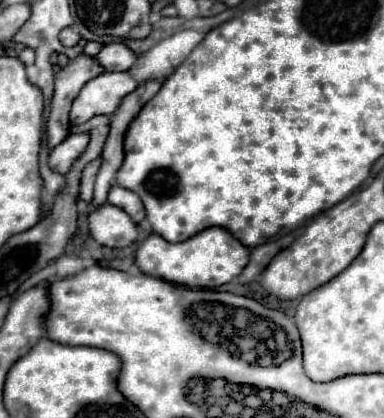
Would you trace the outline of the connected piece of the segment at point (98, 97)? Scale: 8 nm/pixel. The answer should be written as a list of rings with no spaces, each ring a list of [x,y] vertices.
[[[126,71],[104,73],[96,79],[90,79],[72,103],[70,123],[82,125],[96,115],[112,115],[120,105],[120,99],[130,95],[136,87],[138,83]]]

